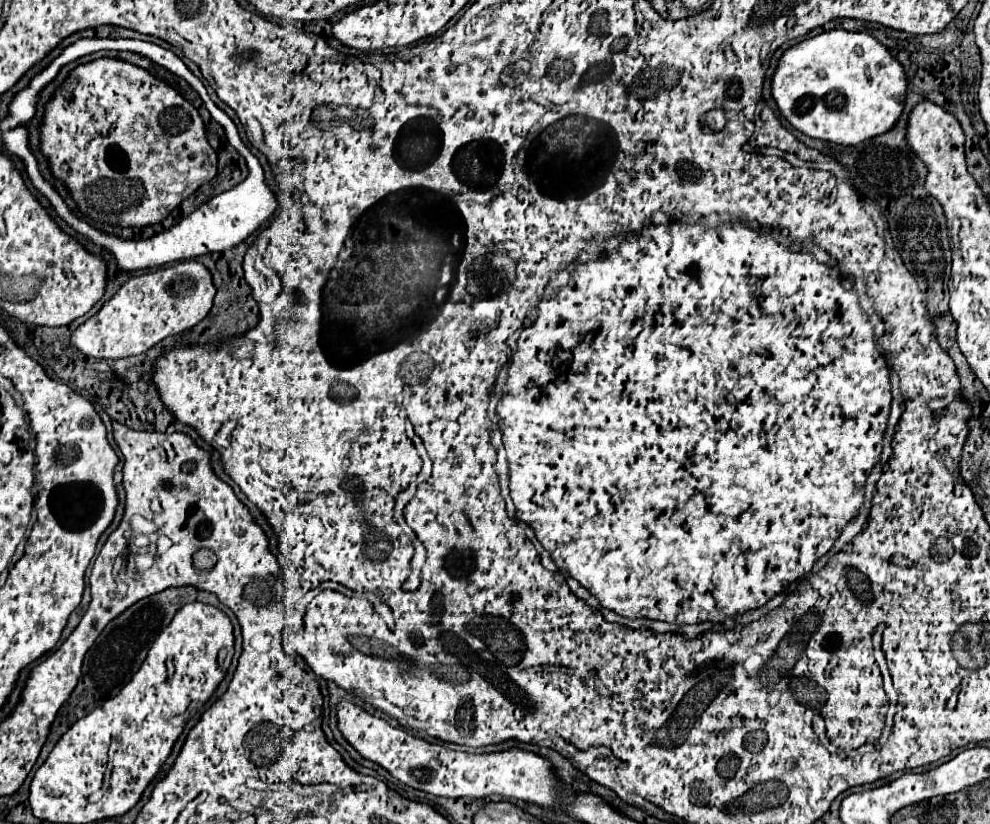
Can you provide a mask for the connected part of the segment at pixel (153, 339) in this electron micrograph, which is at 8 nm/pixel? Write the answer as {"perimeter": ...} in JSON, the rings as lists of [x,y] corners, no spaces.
{"perimeter":[[[191,259],[135,275],[103,303],[103,307],[71,331],[71,345],[95,359],[123,359],[141,355],[165,337],[179,335],[207,317],[217,289],[203,263]]]}

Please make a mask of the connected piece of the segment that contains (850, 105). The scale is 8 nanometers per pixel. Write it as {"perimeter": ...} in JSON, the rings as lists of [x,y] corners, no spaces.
{"perimeter":[[[845,29],[823,31],[811,39],[795,43],[783,51],[771,77],[771,93],[781,115],[797,131],[837,145],[857,145],[869,137],[877,137],[889,131],[889,127],[893,127],[901,115],[905,89],[907,81],[903,67],[889,55],[887,47],[869,33],[855,33]]]}

